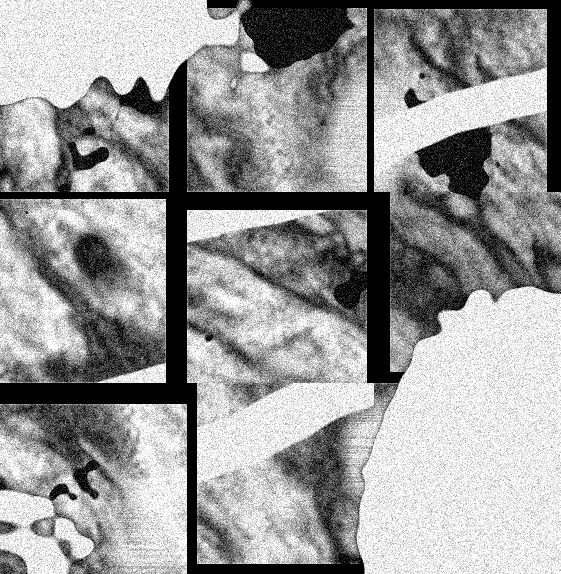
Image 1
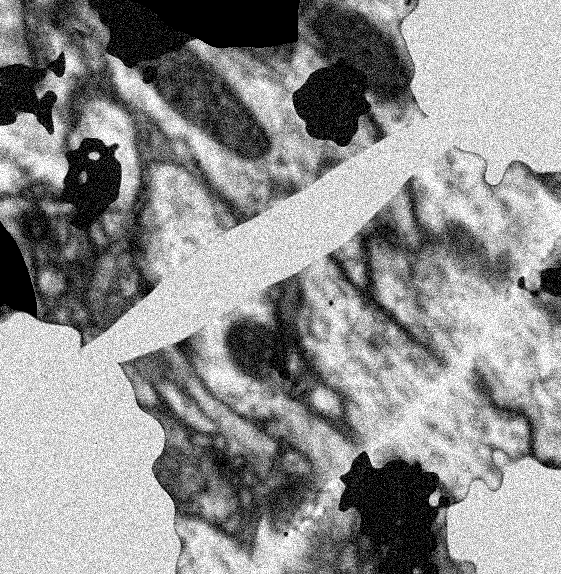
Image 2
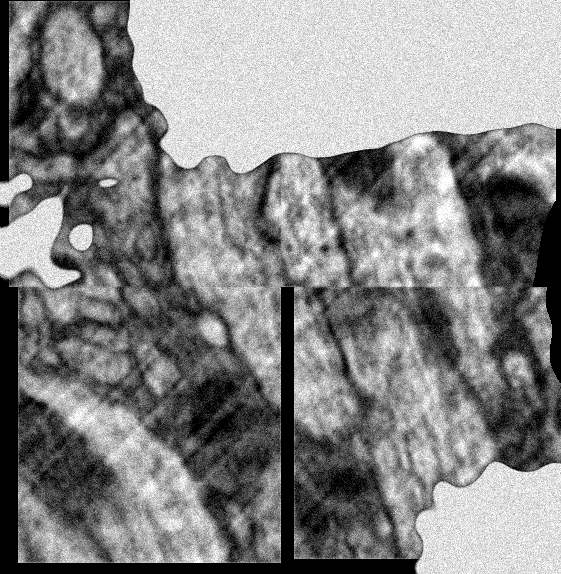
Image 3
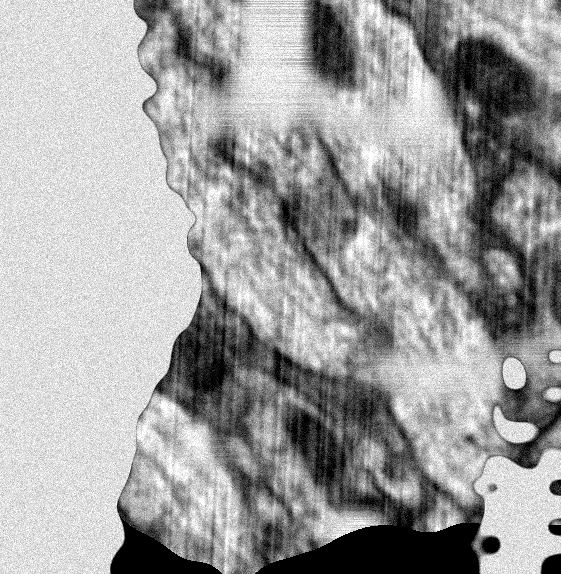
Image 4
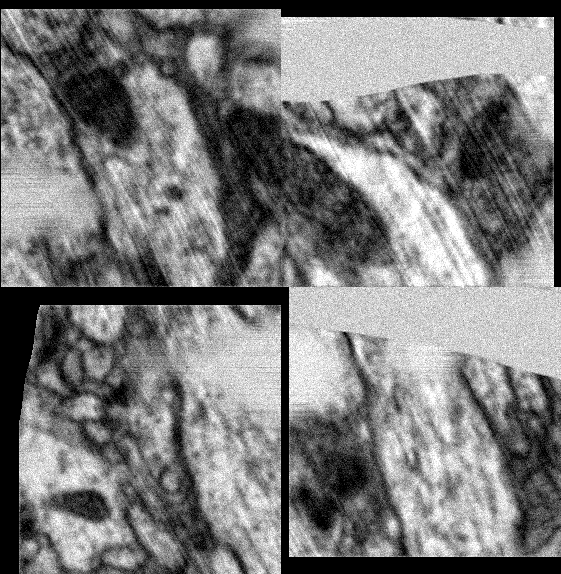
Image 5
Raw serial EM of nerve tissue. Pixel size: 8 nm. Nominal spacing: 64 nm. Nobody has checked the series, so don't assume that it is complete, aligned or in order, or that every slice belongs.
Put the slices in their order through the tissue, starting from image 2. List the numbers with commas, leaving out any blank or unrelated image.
2, 1, 4, 3, 5

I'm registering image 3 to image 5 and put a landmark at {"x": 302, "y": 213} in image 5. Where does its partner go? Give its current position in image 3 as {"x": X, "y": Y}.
{"x": 34, "y": 472}

